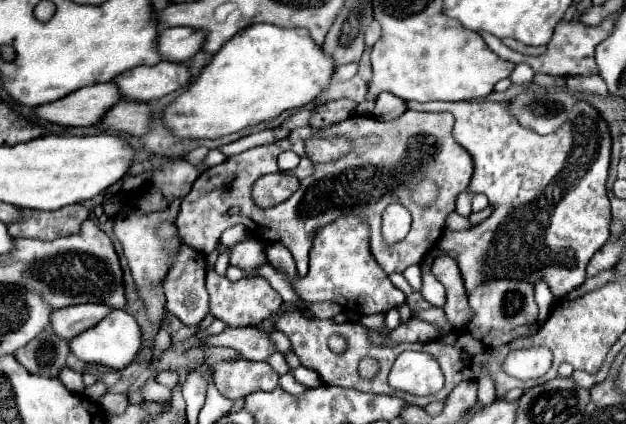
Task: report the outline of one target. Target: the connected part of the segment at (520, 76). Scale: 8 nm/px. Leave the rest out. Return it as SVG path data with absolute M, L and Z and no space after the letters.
M526 64L516 65L510 75L510 80L514 84L527 84L533 81L535 73Z

